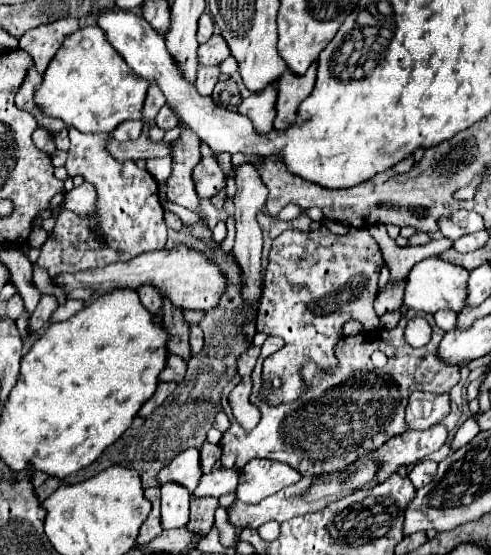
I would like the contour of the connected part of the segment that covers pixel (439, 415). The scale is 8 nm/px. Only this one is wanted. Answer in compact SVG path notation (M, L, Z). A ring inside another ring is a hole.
M415 391L409 397L407 405L407 425L409 429L429 429L431 425L441 423L449 415L449 395L433 395Z

